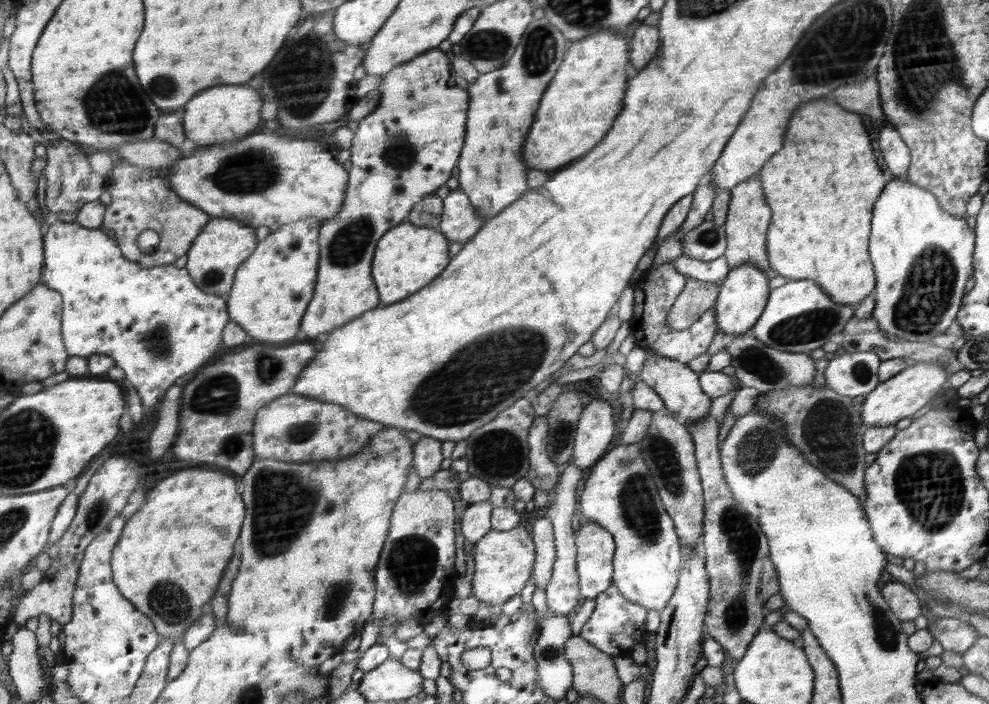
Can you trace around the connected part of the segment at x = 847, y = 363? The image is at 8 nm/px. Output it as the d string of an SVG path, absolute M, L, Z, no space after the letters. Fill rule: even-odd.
M874 351L836 355L825 369L825 386L842 396L865 396L881 383L877 377L880 363Z

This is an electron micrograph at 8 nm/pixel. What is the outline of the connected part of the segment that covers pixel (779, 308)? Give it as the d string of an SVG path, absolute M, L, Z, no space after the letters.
M790 279L784 286L772 289L767 307L752 327L752 333L766 346L784 352L810 353L810 350L824 346L830 336L842 333L842 328L854 316L855 307L852 304L838 304L812 280Z

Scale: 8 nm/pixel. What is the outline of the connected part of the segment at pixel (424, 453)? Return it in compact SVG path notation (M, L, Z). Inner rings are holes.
M423 435L413 446L413 465L417 468L421 480L430 478L440 470L442 457L442 441Z

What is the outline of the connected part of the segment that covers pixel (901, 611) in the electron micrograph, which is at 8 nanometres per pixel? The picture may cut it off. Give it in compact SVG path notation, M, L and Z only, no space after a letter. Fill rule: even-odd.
M890 581L880 589L884 600L890 604L892 613L902 622L914 621L923 615L922 602L908 586L901 581Z

